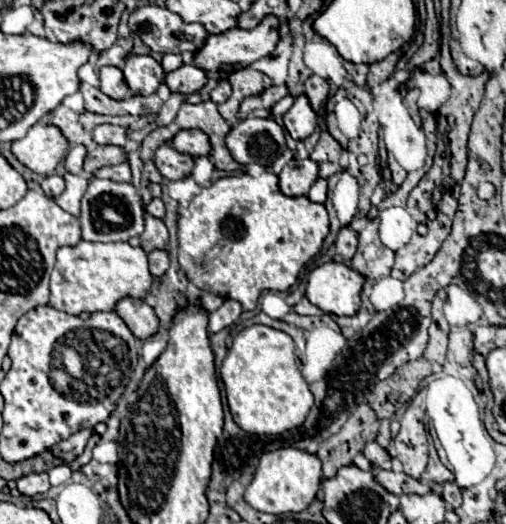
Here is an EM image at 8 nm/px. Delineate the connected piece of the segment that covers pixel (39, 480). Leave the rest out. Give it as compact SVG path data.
M32 473L32 475L18 479L16 483L18 483L18 491L28 497L36 497L50 489L50 481L48 481L46 473Z

